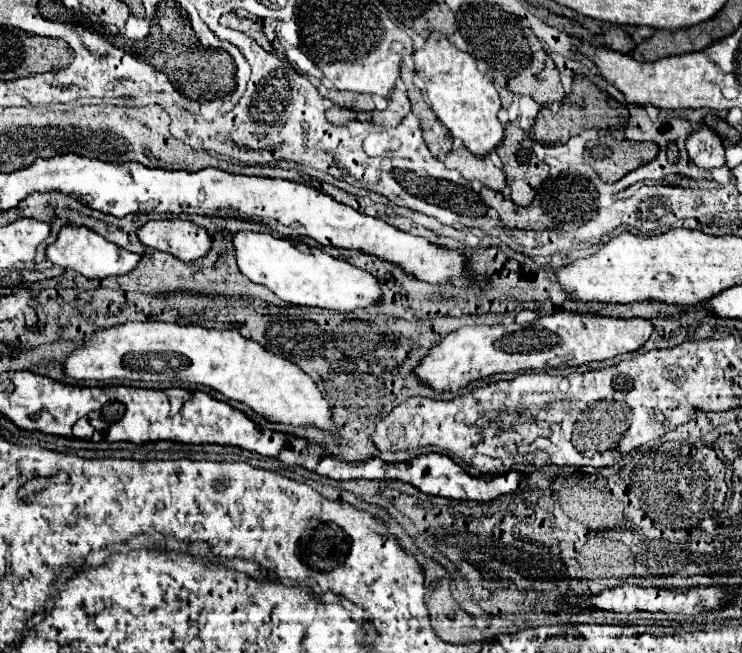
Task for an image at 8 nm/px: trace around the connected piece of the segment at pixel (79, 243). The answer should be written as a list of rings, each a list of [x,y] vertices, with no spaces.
[[[68,222],[58,232],[56,242],[46,248],[46,258],[56,266],[70,268],[70,270],[74,270],[74,272],[78,272],[78,274],[82,274],[86,278],[102,280],[102,278],[108,278],[108,276],[130,272],[138,264],[140,254],[128,252],[128,250],[104,240],[100,234],[96,234],[94,230],[90,230],[86,226],[74,226],[74,224]]]

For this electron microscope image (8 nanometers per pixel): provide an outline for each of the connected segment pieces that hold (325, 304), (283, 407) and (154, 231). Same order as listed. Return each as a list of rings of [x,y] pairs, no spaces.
[[[236,232],[232,244],[240,272],[248,280],[270,288],[284,302],[350,312],[380,300],[378,280],[370,272],[352,266],[346,260],[332,258],[318,248],[302,252],[290,240],[274,238],[266,232]]]
[[[126,322],[116,328],[98,330],[92,340],[84,340],[84,346],[66,358],[66,374],[76,380],[110,380],[110,378],[130,378],[130,380],[160,380],[160,382],[196,382],[222,392],[226,398],[234,398],[266,416],[272,422],[282,424],[312,424],[322,430],[336,432],[330,420],[330,406],[322,398],[318,386],[308,374],[304,374],[296,364],[264,350],[258,342],[252,342],[238,334],[236,330],[210,330],[202,326],[180,326],[166,322]]]
[[[182,218],[150,220],[138,228],[138,238],[144,246],[168,252],[184,262],[196,260],[210,250],[206,230]]]

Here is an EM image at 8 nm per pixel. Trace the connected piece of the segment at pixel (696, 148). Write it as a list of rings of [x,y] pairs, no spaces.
[[[702,124],[698,130],[692,130],[686,142],[686,150],[694,164],[698,164],[704,170],[710,168],[722,168],[726,164],[724,160],[724,146],[720,136],[710,130],[706,124]]]

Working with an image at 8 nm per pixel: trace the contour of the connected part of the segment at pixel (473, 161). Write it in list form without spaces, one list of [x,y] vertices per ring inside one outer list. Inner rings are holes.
[[[466,148],[452,150],[446,156],[444,164],[448,168],[458,170],[464,178],[478,180],[478,182],[482,182],[484,186],[488,186],[492,190],[502,190],[506,186],[504,172],[500,168],[496,168],[488,156],[474,156]]]

